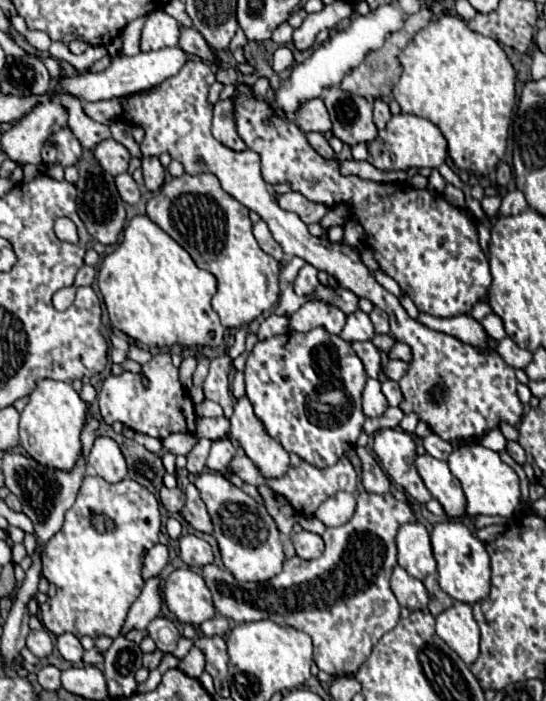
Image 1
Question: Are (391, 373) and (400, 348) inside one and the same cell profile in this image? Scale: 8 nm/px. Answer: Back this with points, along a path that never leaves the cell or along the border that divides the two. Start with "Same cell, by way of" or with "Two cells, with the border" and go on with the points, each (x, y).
Two cells, with the border (386, 359), (409, 362)

